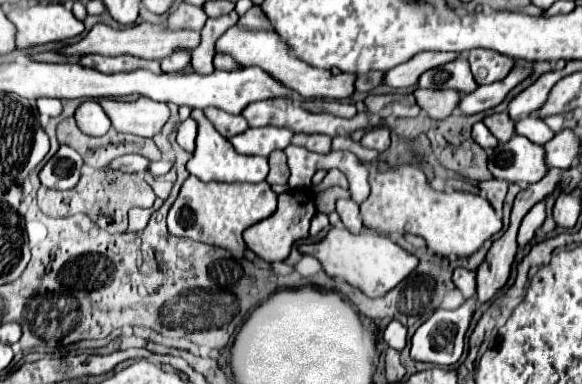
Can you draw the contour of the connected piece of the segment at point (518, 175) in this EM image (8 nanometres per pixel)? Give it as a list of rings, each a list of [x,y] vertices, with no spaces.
[[[514,135],[490,153],[488,169],[496,179],[510,183],[538,183],[548,171],[544,147],[534,145],[522,135]]]

